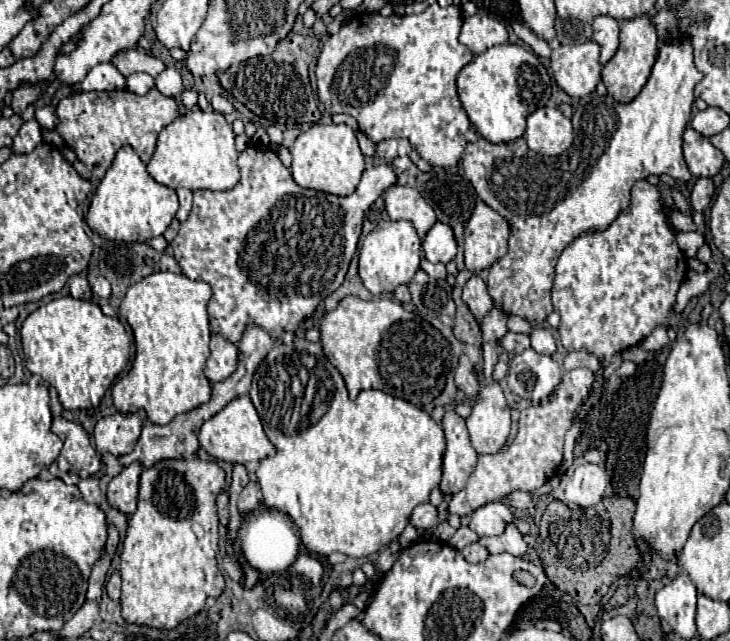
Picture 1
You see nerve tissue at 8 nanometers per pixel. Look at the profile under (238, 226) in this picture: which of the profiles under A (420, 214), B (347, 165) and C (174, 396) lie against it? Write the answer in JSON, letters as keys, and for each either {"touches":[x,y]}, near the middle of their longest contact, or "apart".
{"A":{"touches":[389,187]},"B":{"touches":[325,191]},"C":{"touches":[209,298]}}

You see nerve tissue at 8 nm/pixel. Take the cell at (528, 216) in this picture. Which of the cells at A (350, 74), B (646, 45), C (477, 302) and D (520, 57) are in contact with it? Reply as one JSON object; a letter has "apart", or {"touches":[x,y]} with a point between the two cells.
{"A":{"touches":[463,154]},"B":{"touches":[642,87]},"C":{"touches":[489,293]},"D":{"touches":[499,143]}}

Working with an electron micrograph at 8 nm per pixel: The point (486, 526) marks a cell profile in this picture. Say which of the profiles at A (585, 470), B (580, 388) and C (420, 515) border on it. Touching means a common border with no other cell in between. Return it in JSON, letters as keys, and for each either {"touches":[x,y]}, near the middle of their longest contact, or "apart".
{"A":"apart","B":{"touches":[485,504]},"C":"apart"}

